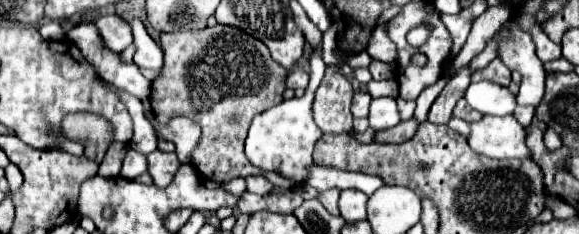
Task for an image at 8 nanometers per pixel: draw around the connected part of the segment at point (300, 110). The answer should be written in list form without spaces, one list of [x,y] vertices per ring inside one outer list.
[[[317,52],[311,56],[311,82],[301,98],[283,100],[281,104],[265,110],[263,114],[255,116],[249,128],[249,136],[245,140],[245,156],[263,170],[275,170],[281,172],[285,178],[293,178],[299,184],[305,182],[305,172],[313,164],[313,146],[321,138],[321,130],[315,126],[311,116],[311,106],[315,98],[315,90],[319,88],[319,82],[325,74],[323,60],[317,60]]]

